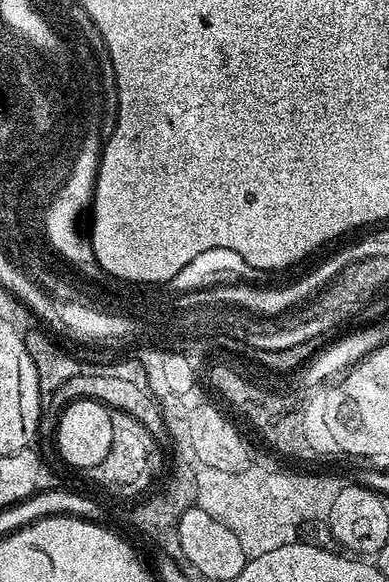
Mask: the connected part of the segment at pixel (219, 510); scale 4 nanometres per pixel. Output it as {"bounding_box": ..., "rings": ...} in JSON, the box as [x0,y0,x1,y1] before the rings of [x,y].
{"bounding_box":[193,465,348,560],"rings":[[[202,465],[197,469],[193,473],[196,506],[234,532],[246,560],[294,544],[298,540],[299,527],[319,519],[326,520],[332,504],[348,485],[346,478],[333,475],[283,473],[255,465],[238,473],[217,471]]]}

